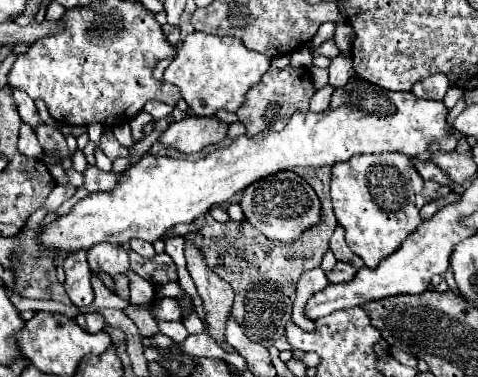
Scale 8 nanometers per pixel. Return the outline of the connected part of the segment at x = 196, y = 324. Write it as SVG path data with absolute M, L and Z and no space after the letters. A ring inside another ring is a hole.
M195 312L191 313L184 319L188 319L182 321L182 323L186 327L189 334L197 334L205 330L202 321Z

